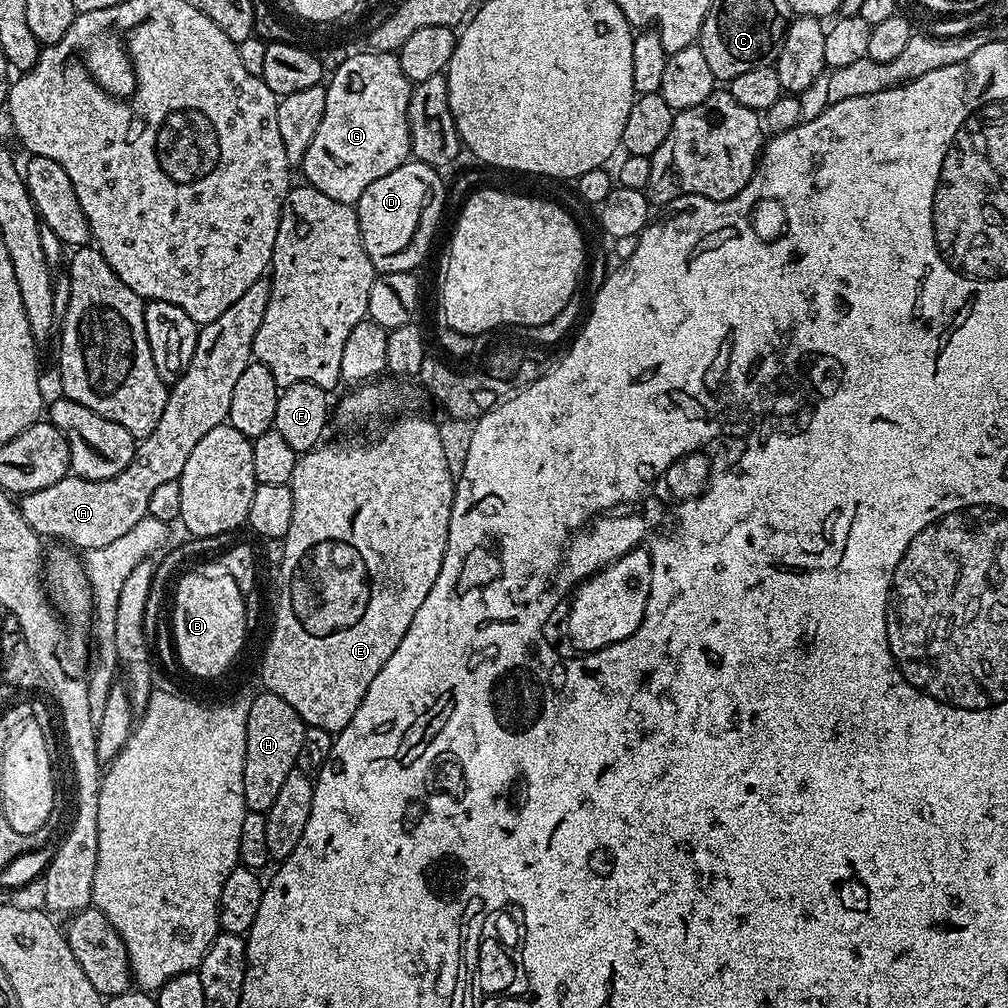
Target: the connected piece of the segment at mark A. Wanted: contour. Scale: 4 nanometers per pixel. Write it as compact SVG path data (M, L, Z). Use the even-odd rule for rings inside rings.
M262 278L254 282L254 286L250 286L250 290L246 290L226 314L218 314L214 322L199 329L190 366L171 385L166 410L162 410L158 426L154 426L145 440L137 443L134 458L122 474L105 480L83 480L78 475L69 474L52 486L19 497L22 518L30 522L41 538L53 536L56 539L53 541L67 542L76 550L87 550L107 546L137 522L142 522L142 518L148 515L147 507L154 490L179 481L194 446L198 446L198 442L202 442L218 423L216 407L227 405L234 394L234 382L238 382L242 370L246 370L253 359L254 334L258 334L258 326L262 326L266 302L270 302L270 283Z

